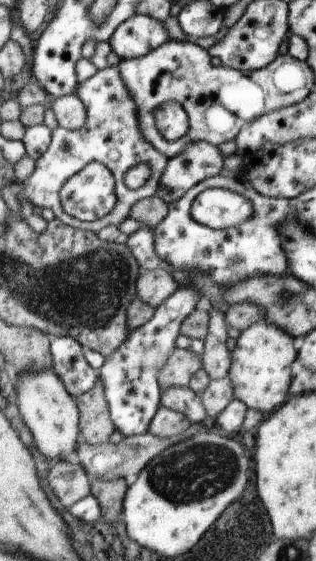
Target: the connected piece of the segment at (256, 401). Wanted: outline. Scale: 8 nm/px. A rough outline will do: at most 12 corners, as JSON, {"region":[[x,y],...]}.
{"region":[[267,320],[240,331],[226,374],[263,414],[285,402],[293,337]]}

